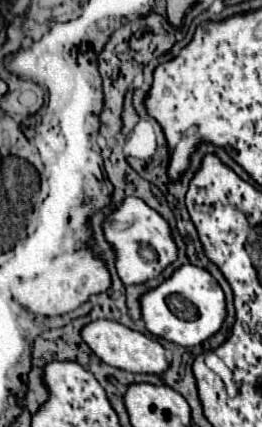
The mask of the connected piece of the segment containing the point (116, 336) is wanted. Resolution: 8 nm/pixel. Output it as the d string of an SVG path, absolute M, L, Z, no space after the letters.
M113 320L89 322L81 330L81 338L109 366L129 370L129 372L147 372L147 374L159 374L159 372L167 370L165 348L155 338L149 338L141 332L135 332L119 322L113 322Z

